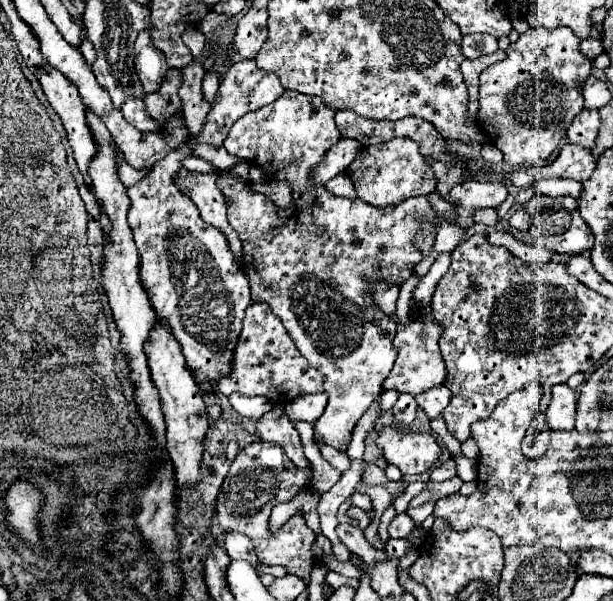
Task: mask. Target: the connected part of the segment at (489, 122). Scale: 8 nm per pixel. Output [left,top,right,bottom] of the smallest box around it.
[479,27,591,167]

